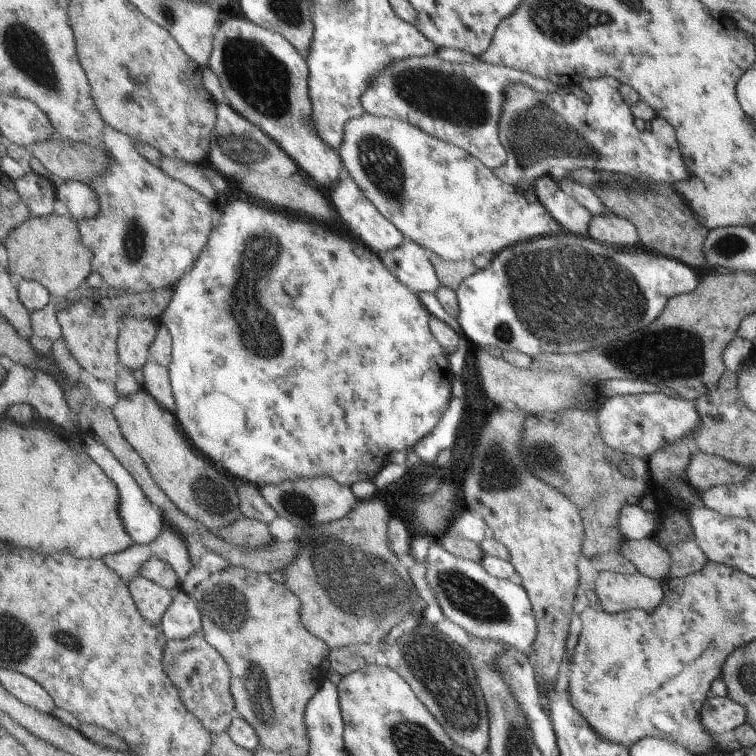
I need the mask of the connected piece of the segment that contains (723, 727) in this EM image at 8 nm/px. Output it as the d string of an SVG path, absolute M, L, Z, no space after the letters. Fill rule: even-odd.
M711 697L703 704L702 722L712 736L737 729L747 720L747 710L730 697Z

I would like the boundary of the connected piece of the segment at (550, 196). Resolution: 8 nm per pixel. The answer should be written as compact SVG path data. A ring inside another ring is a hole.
M553 177L536 178L532 190L539 203L546 206L547 211L555 217L563 230L588 236L587 228L592 218L590 211L567 195Z

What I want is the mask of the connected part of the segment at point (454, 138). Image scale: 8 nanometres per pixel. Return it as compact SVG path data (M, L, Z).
M436 55L396 59L363 92L362 106L368 114L404 119L415 124L424 132L479 157L489 169L494 170L504 166L508 158L502 146L502 121L504 104L508 102L508 94L514 88L510 83L522 84L524 76L528 78L524 72L500 65L482 62L451 63Z

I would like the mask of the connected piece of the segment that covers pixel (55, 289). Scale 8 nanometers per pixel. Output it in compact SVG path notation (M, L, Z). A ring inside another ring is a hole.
M72 215L32 216L28 222L11 231L6 239L10 272L16 279L40 281L54 298L68 298L70 292L80 288L95 272L92 252L84 248L80 231L79 222Z

